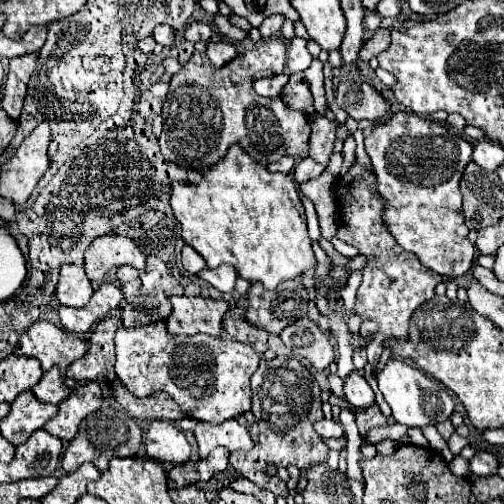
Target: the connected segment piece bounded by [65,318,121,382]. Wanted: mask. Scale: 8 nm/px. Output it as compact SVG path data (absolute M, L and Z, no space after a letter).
M103 318L91 338L89 338L89 350L83 358L75 360L67 368L67 378L73 378L77 382L113 382L113 362L115 362L115 344L113 334L121 326L121 320L117 318Z

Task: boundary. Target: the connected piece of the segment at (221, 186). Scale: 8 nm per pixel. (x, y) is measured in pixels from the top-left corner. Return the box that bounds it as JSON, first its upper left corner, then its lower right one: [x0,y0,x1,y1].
[171,146,317,290]

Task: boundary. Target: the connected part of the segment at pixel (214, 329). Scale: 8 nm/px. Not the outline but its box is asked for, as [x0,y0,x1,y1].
[167,296,229,334]

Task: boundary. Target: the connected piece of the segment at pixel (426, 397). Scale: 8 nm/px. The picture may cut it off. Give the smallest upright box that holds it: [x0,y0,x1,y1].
[377,358,455,426]

